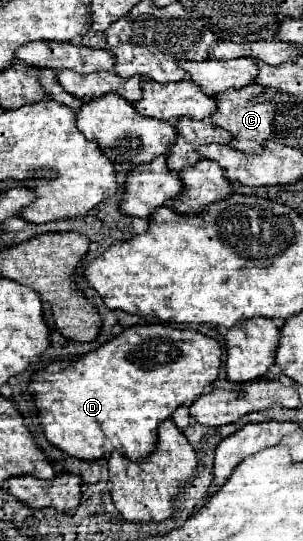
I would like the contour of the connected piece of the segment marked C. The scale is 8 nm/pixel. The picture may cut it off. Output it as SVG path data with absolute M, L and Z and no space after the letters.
M249 84L239 90L225 90L217 98L217 110L211 116L215 126L225 128L227 132L233 132L235 138L229 142L231 148L243 150L243 152L255 152L255 146L261 146L269 138L273 138L273 118L275 118L275 102L271 100L257 100L257 94L253 94L257 86Z

